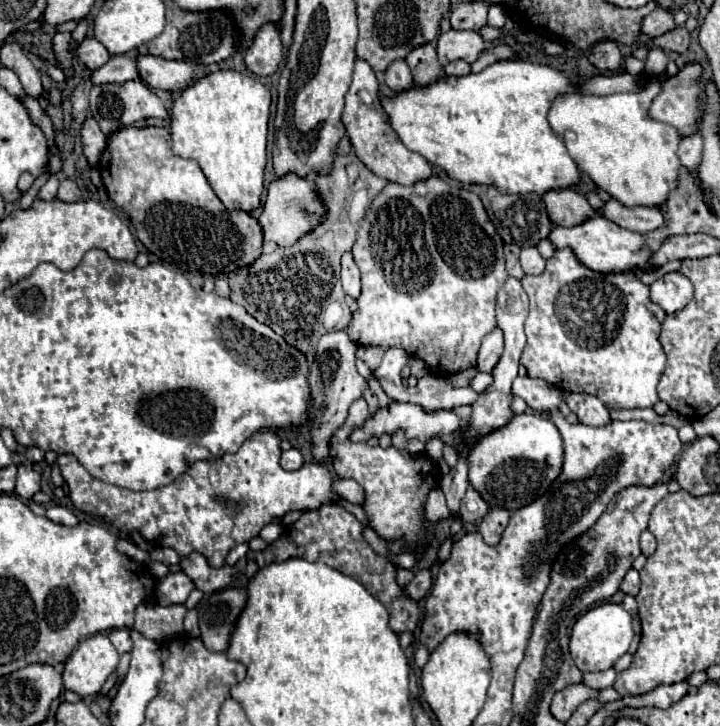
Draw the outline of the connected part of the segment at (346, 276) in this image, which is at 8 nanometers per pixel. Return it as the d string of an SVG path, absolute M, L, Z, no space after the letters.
M352 253L342 255L342 287L344 293L352 295L354 299L360 295L360 271L354 263Z

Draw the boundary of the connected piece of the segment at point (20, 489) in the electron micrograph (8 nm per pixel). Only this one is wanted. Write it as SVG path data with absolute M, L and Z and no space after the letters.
M20 465L14 493L20 495L22 499L30 499L34 493L38 493L38 489L40 489L40 475L38 475L38 471L34 471L32 467Z

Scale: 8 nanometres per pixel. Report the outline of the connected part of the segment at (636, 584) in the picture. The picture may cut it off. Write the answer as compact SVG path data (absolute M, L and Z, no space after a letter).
M630 569L624 577L624 583L622 583L622 591L626 595L632 595L636 597L638 595L638 589L640 589L640 577L638 577L638 571L636 569Z

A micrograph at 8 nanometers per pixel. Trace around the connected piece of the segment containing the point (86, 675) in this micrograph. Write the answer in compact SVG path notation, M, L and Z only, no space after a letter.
M98 633L84 639L64 663L64 689L74 691L84 699L94 697L116 669L118 659L120 655L116 653L108 635Z

